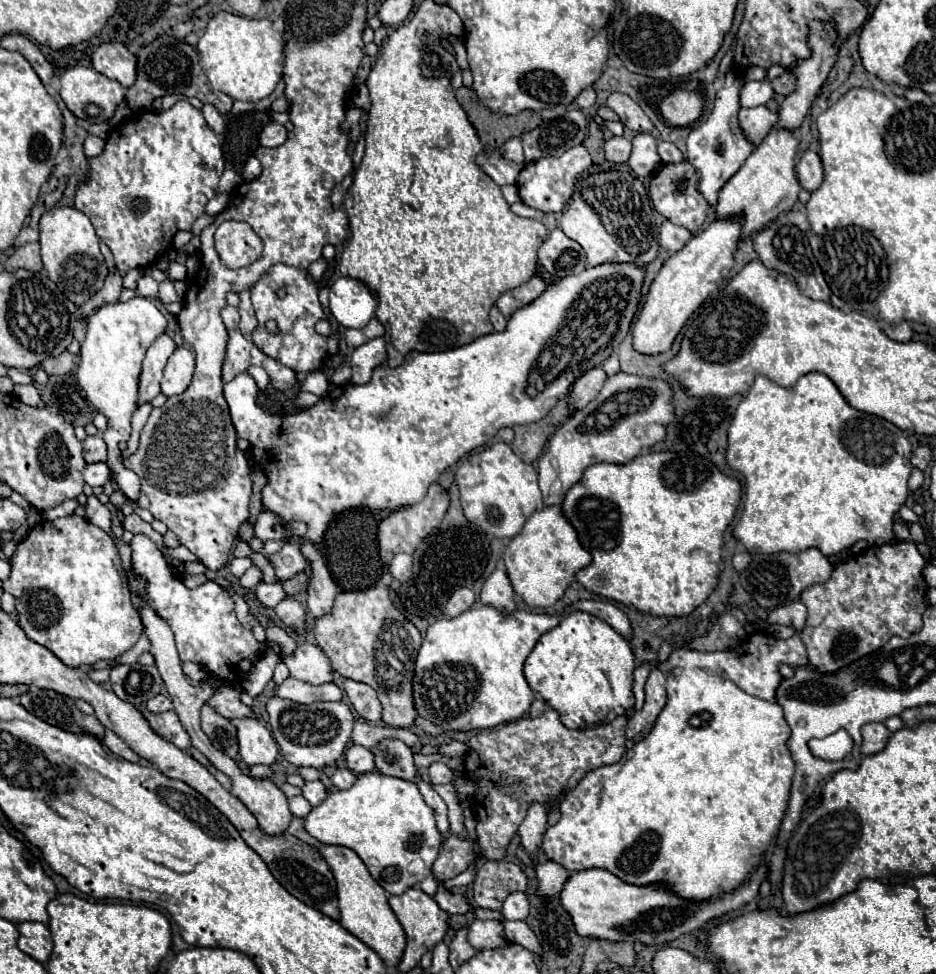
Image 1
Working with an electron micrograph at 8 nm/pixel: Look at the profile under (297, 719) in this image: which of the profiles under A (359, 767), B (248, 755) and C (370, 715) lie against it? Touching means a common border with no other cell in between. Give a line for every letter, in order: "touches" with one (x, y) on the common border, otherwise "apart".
A: touches (344, 750)
B: touches (274, 739)
C: touches (351, 707)

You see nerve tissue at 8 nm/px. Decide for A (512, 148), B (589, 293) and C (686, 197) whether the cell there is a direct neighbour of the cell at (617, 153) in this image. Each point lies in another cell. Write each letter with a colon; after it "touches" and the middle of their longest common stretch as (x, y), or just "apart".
A: apart
B: apart
C: apart

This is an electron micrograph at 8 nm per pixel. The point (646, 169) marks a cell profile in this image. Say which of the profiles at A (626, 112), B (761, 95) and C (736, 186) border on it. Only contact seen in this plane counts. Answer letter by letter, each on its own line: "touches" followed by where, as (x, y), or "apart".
A: touches (645, 132)
B: apart
C: apart

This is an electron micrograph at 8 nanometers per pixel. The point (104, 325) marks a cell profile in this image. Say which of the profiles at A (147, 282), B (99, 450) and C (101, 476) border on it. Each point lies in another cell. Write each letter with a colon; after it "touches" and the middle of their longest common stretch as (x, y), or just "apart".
A: touches (146, 297)
B: touches (106, 446)
C: touches (109, 467)

